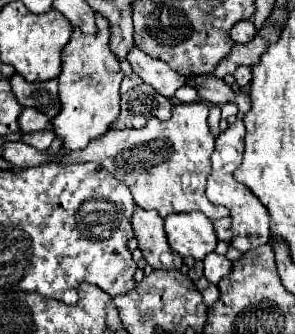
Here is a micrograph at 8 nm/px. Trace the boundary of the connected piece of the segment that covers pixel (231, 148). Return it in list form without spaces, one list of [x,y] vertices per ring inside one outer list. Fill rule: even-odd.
[[[237,119],[226,132],[220,134],[220,138],[216,140],[216,150],[212,154],[212,172],[208,174],[208,180],[206,180],[208,200],[216,206],[226,206],[230,210],[232,232],[234,232],[232,246],[240,252],[250,252],[270,240],[268,210],[260,204],[260,200],[256,200],[256,196],[252,196],[252,192],[248,188],[244,188],[244,184],[236,182],[232,176],[232,172],[240,166],[240,160],[243,158],[245,133],[243,121]]]

